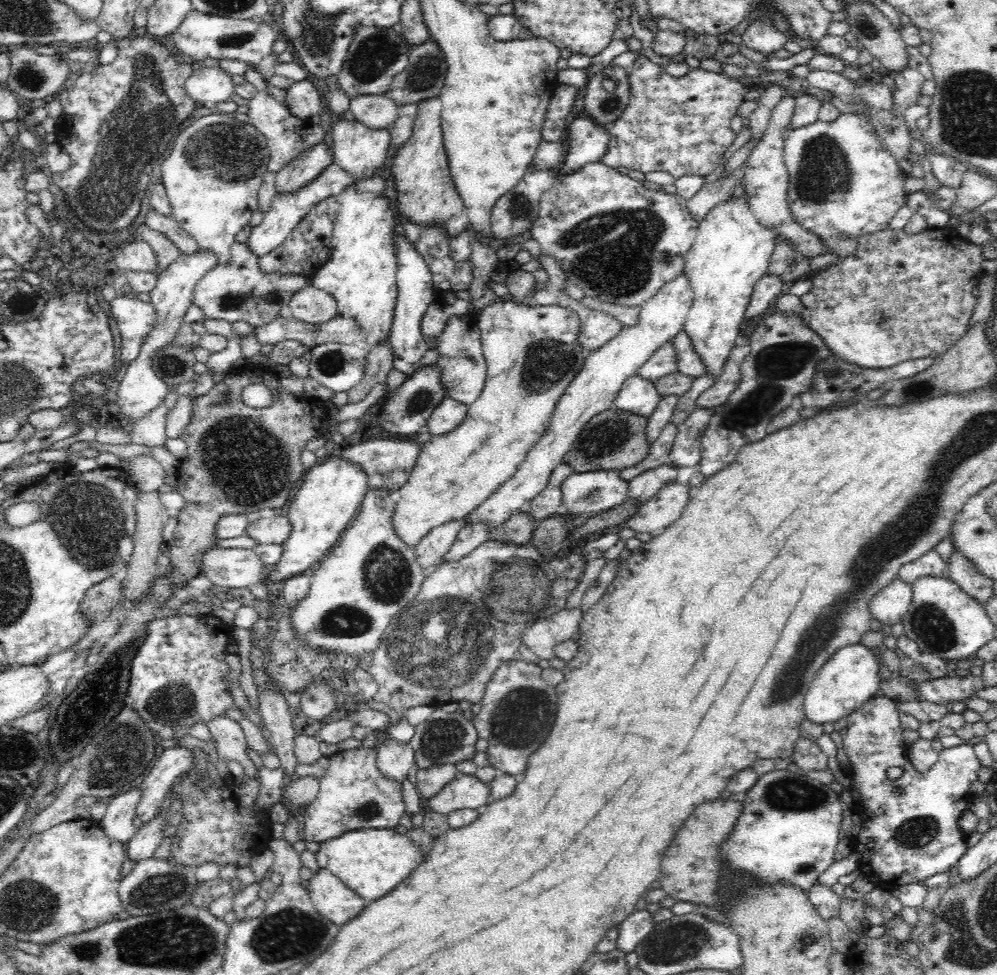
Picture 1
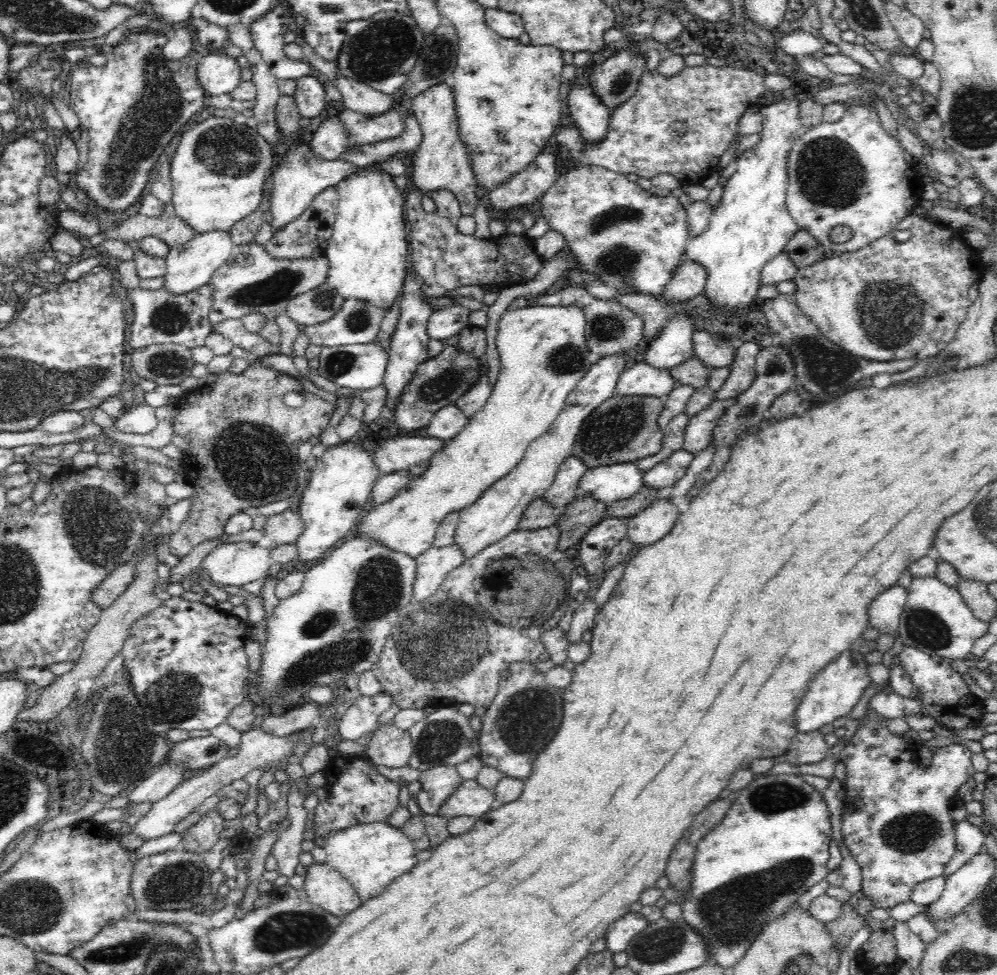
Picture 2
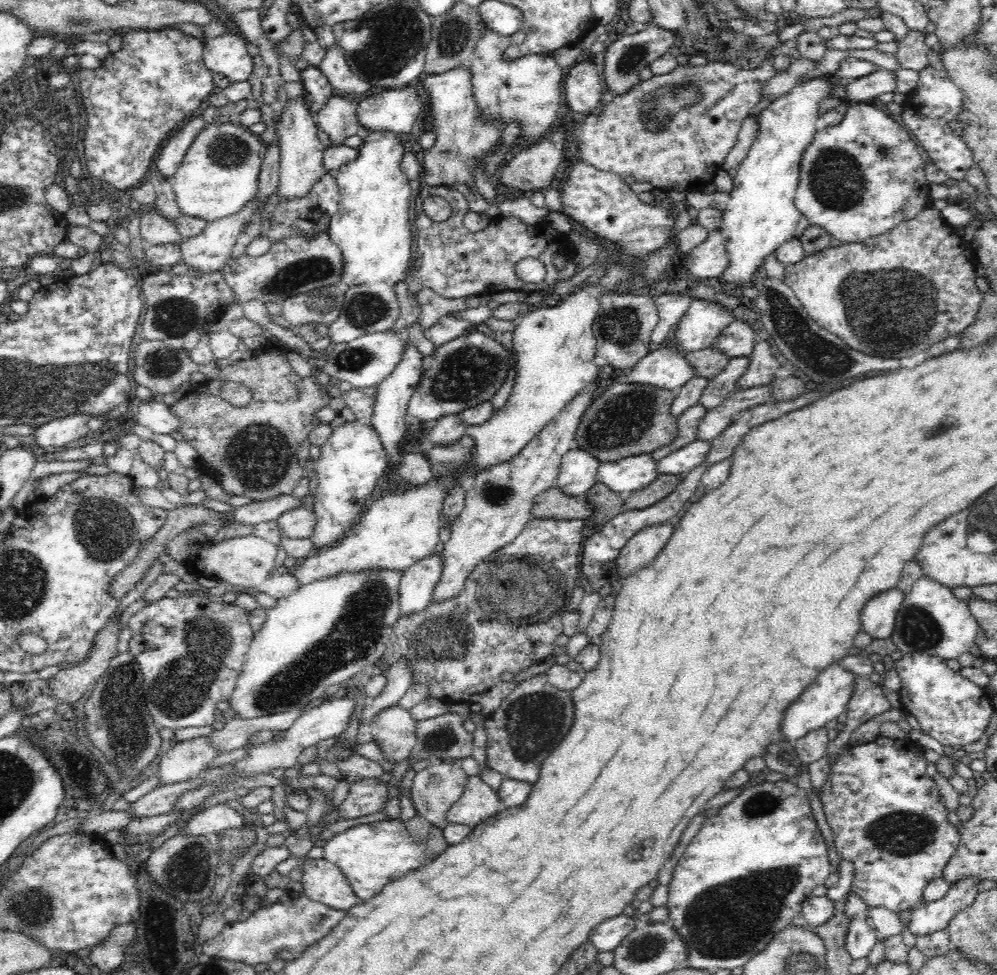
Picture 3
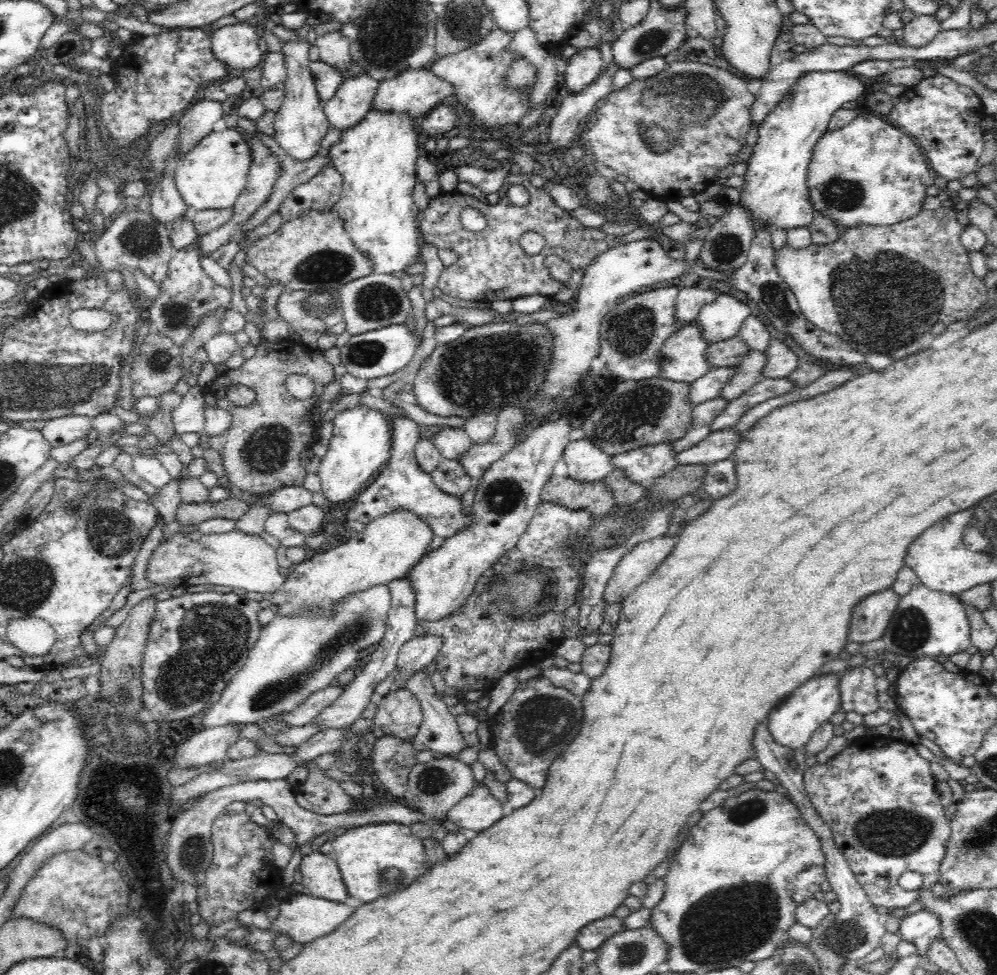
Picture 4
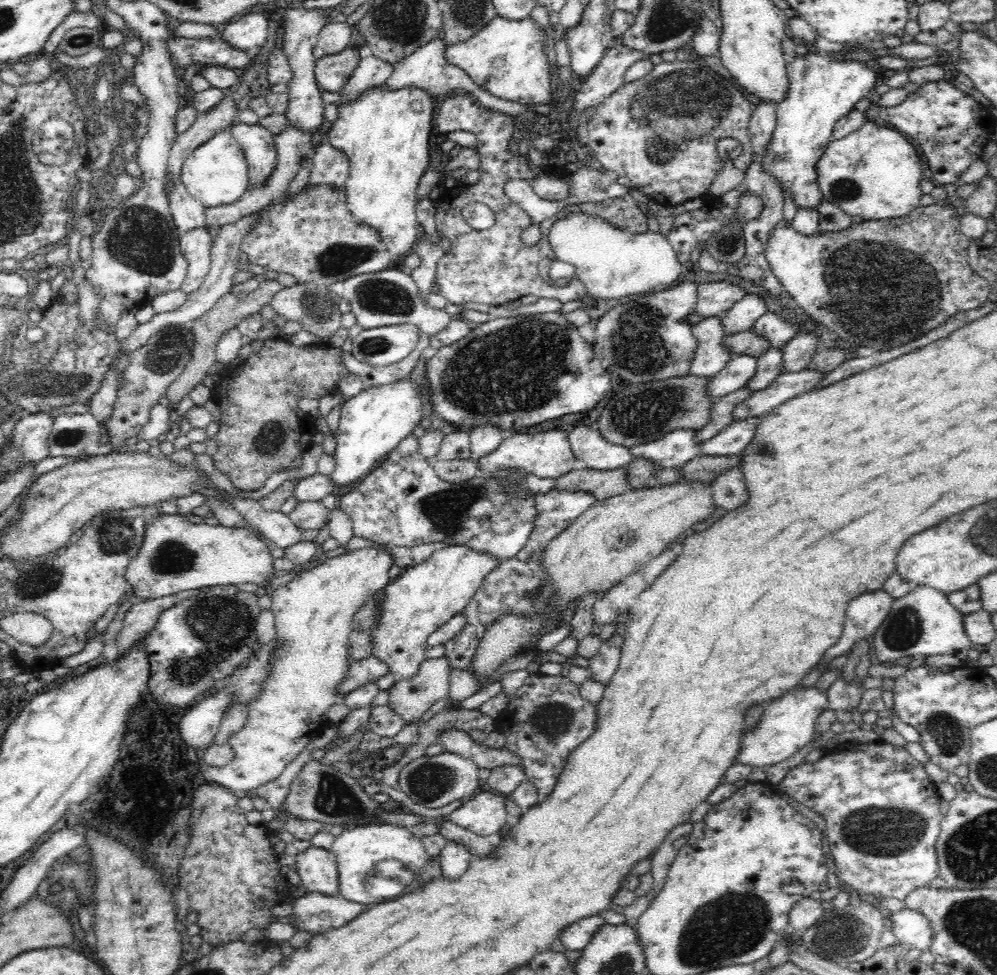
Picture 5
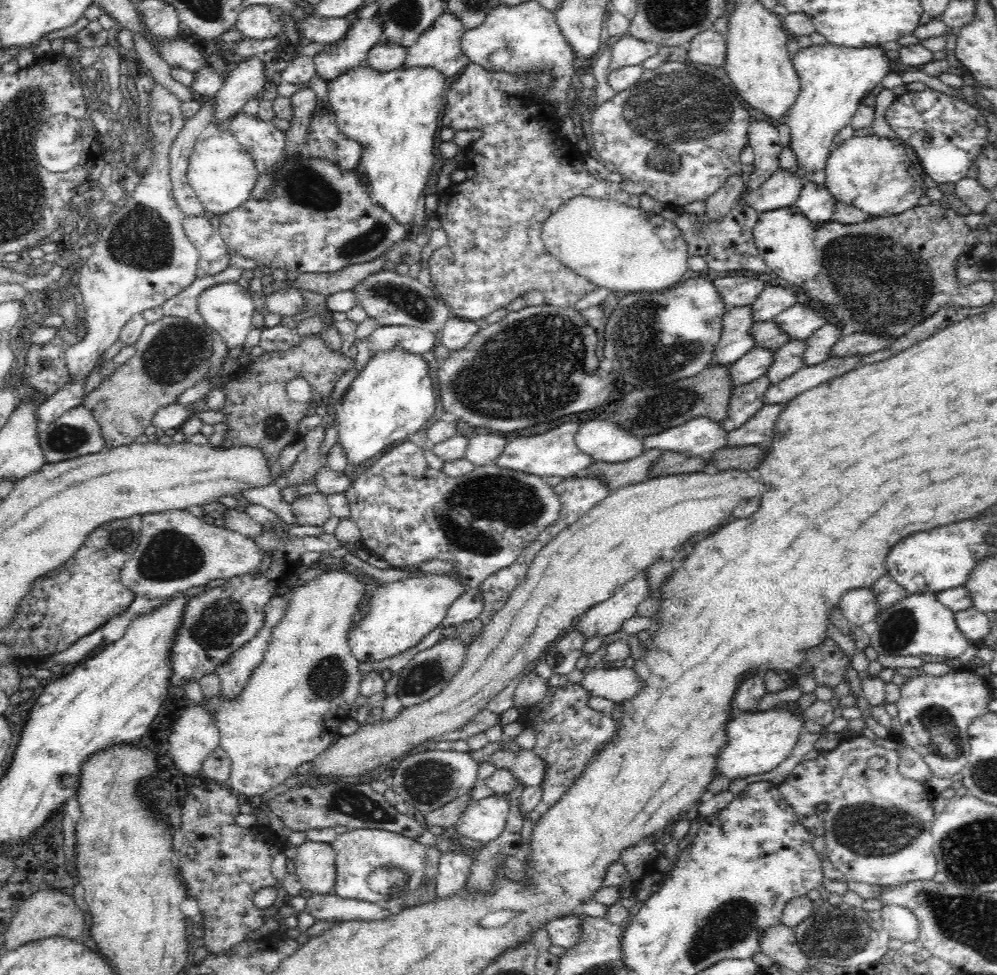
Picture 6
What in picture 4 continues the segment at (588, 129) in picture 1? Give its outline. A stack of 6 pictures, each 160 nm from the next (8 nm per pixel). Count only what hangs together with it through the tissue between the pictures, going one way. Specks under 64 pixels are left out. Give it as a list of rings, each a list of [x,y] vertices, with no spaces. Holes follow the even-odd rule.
[[[596,47],[571,50],[568,53],[567,67],[561,78],[560,87],[567,95],[582,92],[599,77],[602,66],[602,53]]]

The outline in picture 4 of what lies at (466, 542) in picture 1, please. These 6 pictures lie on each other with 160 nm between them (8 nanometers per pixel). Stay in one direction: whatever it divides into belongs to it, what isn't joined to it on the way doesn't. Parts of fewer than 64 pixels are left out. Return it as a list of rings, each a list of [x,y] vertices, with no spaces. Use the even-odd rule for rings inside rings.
[[[407,577],[391,580],[388,584],[391,594],[391,605],[387,614],[387,624],[384,636],[379,644],[368,654],[368,658],[362,663],[355,677],[349,682],[344,692],[332,702],[331,706],[324,708],[321,714],[310,724],[317,726],[319,732],[322,729],[350,728],[370,702],[370,696],[374,688],[381,680],[384,680],[390,673],[394,673],[397,664],[397,656],[405,642],[414,637],[414,628],[417,624],[415,617],[415,592],[411,580]]]

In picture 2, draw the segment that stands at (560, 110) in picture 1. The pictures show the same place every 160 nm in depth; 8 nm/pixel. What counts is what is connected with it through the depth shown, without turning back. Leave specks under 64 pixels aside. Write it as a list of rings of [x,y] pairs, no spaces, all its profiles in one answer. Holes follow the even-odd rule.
[[[731,65],[685,66],[680,74],[669,77],[645,67],[636,92],[611,111],[607,133],[600,142],[588,145],[573,122],[561,127],[552,139],[568,148],[577,165],[592,164],[649,179],[670,174],[681,180],[684,188],[699,189],[737,135],[742,114],[767,90],[764,78],[755,70]]]

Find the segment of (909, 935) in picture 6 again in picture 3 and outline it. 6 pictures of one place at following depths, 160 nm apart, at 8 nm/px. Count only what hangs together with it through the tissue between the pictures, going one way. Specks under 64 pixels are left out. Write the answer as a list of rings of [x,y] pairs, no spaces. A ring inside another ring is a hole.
[[[966,876],[954,882],[946,892],[946,896],[934,902],[927,902],[923,906],[912,909],[908,930],[917,936],[926,936],[938,930],[946,930],[948,923],[960,909],[971,905],[978,894],[976,884],[981,880],[975,876]]]

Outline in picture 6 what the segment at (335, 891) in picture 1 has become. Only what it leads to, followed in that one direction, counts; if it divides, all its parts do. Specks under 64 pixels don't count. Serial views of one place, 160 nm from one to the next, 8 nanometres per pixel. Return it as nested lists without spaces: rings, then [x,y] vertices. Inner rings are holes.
[[[308,841],[297,847],[295,875],[313,894],[334,893],[336,852],[331,844]]]

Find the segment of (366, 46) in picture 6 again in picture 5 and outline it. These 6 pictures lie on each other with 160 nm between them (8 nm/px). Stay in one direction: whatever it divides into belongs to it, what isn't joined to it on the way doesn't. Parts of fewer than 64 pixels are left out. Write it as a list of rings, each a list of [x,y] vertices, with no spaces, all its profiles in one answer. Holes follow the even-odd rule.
[[[348,45],[342,52],[324,55],[317,59],[314,69],[320,89],[340,92],[361,59],[357,47]]]

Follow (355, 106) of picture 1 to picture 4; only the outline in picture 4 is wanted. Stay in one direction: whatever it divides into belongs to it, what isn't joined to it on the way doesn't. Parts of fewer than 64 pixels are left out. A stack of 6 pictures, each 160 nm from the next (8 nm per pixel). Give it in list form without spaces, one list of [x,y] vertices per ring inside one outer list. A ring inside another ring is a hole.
[[[340,31],[328,32],[318,36],[315,45],[319,48],[319,60],[342,71],[352,66],[352,55],[349,41]]]

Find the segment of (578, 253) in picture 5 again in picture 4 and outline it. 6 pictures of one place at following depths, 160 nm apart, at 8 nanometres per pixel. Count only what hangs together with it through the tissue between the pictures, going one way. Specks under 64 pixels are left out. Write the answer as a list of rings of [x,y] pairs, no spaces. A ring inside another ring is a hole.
[[[643,239],[630,242],[630,244],[622,244],[622,246],[614,246],[600,256],[596,256],[596,260],[586,268],[582,284],[575,292],[574,303],[576,303],[572,312],[562,314],[558,318],[553,318],[545,322],[544,327],[552,331],[554,335],[554,344],[552,344],[553,362],[549,364],[549,370],[545,373],[545,381],[540,384],[540,388],[536,390],[538,397],[569,397],[578,386],[578,380],[586,380],[591,374],[592,361],[599,354],[600,346],[600,321],[612,308],[621,300],[629,297],[630,294],[638,292],[640,288],[646,288],[656,282],[664,282],[664,280],[672,280],[672,278],[680,278],[686,272],[685,260],[674,260],[666,254],[666,250],[660,246],[657,239]]]

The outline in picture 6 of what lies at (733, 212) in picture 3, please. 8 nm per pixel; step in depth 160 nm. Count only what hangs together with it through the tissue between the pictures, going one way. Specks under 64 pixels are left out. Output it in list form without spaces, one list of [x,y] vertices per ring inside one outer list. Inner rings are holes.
[[[826,43],[800,48],[792,58],[800,79],[800,92],[792,108],[786,112],[790,136],[788,145],[792,153],[796,155],[798,168],[804,173],[806,181],[812,181],[818,185],[825,184],[826,172],[824,170],[830,152],[835,149],[835,134],[850,124],[857,108],[862,105],[862,100],[869,96],[871,90],[878,86],[880,80],[890,72],[890,59],[884,51],[882,45],[855,49]]]

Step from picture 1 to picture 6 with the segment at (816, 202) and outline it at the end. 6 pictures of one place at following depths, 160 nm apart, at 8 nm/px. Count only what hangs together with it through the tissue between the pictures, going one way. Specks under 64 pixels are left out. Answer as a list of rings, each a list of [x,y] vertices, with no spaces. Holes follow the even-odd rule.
[[[875,134],[865,137],[855,137],[845,140],[830,152],[825,166],[825,184],[838,203],[852,205],[866,214],[874,217],[885,217],[903,213],[919,204],[920,197],[924,196],[923,185],[914,180],[908,173],[910,160],[906,153],[906,146],[901,141],[891,138],[880,138]]]

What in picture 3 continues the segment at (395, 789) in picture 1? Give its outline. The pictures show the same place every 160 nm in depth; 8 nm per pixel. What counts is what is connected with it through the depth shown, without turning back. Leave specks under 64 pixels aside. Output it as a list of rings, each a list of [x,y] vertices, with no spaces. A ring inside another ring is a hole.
[[[372,778],[349,784],[350,792],[338,807],[341,818],[358,818],[386,809],[388,783],[380,784],[378,779]]]

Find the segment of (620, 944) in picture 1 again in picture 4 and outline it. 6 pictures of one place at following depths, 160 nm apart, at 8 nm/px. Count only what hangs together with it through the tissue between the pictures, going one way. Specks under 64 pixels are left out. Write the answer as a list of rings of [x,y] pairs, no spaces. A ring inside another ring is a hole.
[[[614,914],[591,922],[580,929],[576,935],[575,944],[582,950],[597,950],[602,946],[602,943],[614,934],[618,934],[624,930],[623,919],[616,917]]]

